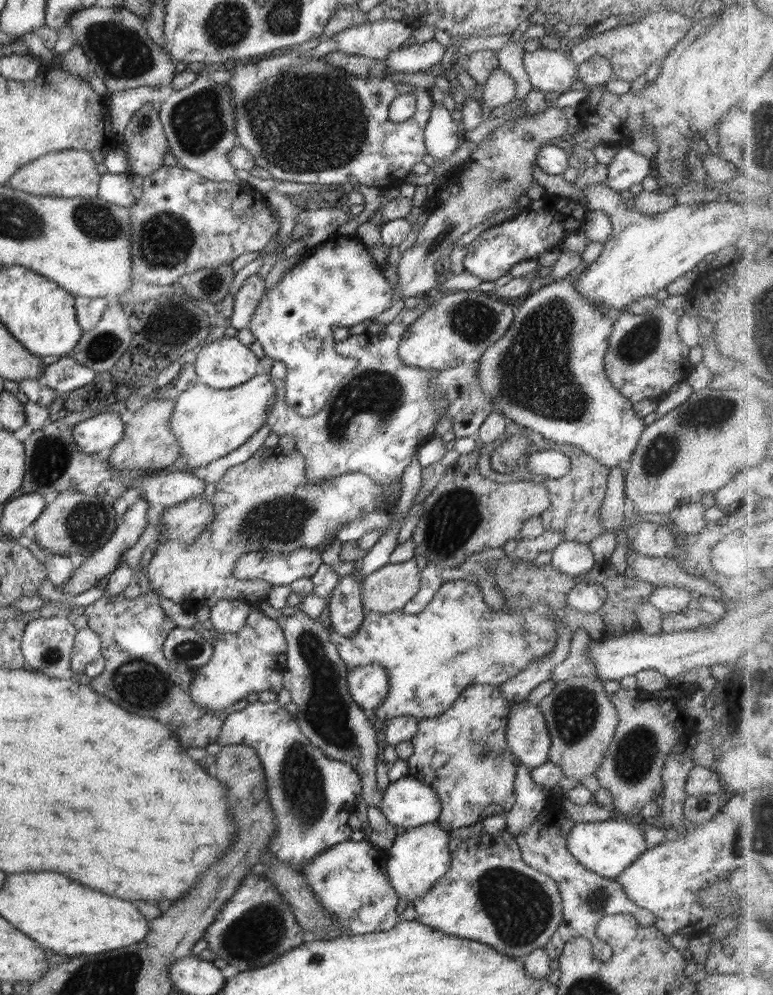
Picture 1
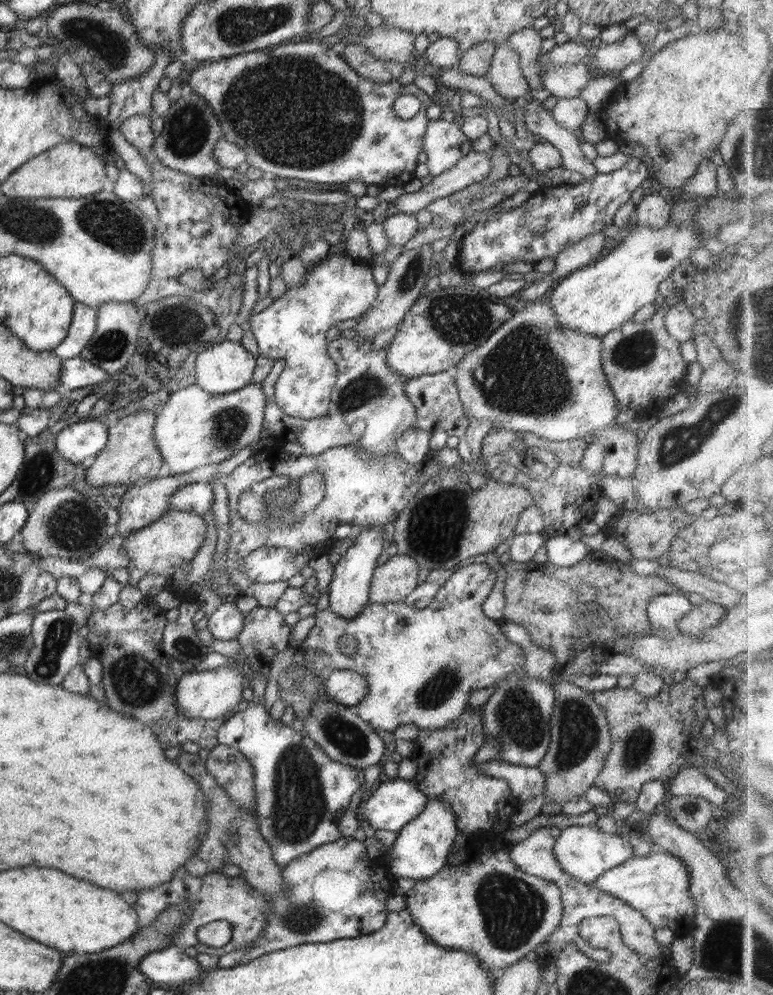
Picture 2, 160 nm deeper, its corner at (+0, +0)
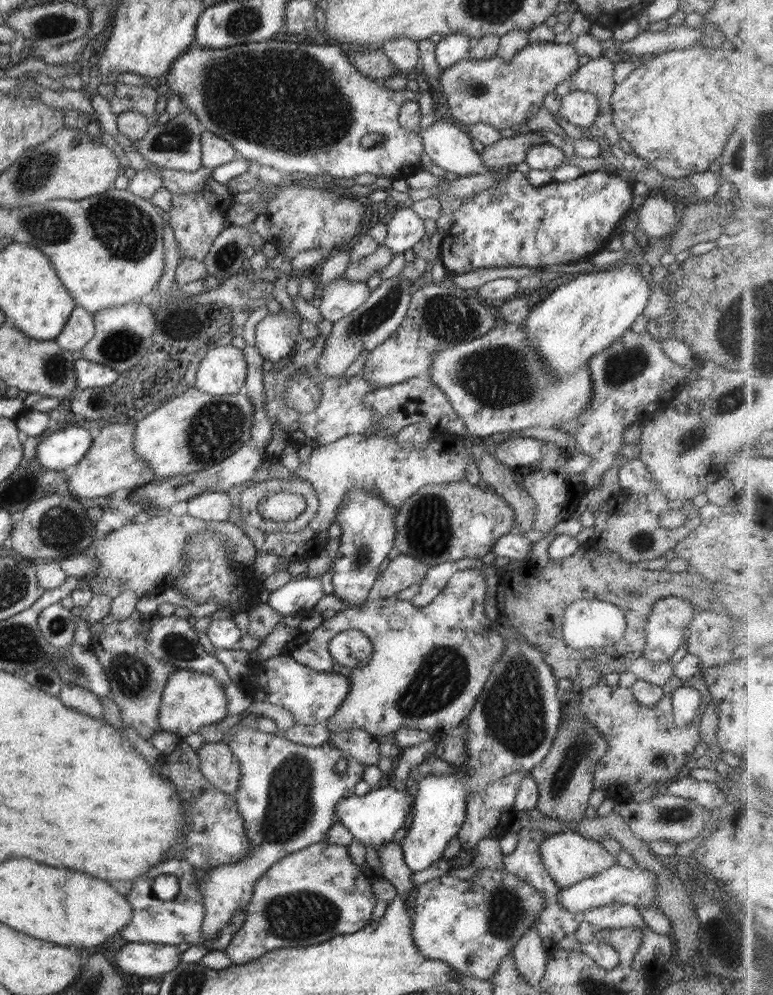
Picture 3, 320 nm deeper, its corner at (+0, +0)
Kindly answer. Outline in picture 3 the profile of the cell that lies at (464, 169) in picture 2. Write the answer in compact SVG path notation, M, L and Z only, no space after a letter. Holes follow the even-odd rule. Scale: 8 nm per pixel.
M526 131L520 132L514 137L502 137L496 144L483 148L482 160L487 166L485 174L491 174L502 166L520 164L524 162L527 150L536 144L544 144L544 132Z

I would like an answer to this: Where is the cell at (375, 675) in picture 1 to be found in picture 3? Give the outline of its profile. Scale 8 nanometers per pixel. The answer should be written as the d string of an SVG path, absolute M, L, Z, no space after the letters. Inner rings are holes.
M279 654L262 663L253 659L244 687L253 701L265 700L281 706L294 715L296 724L316 726L327 721L340 708L350 690L350 683L341 674L316 672L288 654Z

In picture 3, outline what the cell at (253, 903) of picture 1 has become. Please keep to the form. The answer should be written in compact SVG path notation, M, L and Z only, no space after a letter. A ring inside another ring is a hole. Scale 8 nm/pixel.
M171 859L152 866L152 870L144 873L144 876L132 880L132 890L125 896L133 908L132 920L118 934L126 942L176 946L181 942L188 942L191 945L204 945L209 952L226 950L232 935L240 930L242 922L246 922L246 910L236 912L236 915L230 919L230 923L220 930L217 939L207 939L202 934L205 909L203 908L204 897L198 891L198 884L200 880L197 880L194 868L187 861ZM161 875L173 875L180 880L180 894L174 900L161 900L150 890L151 883Z

